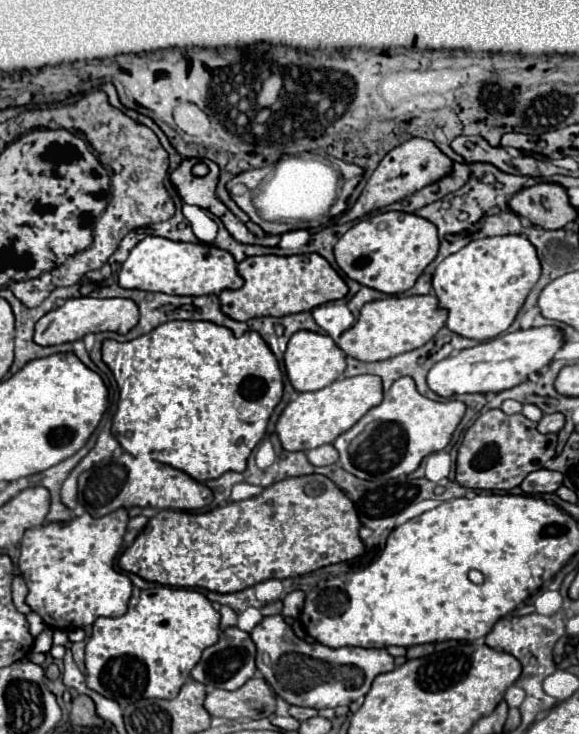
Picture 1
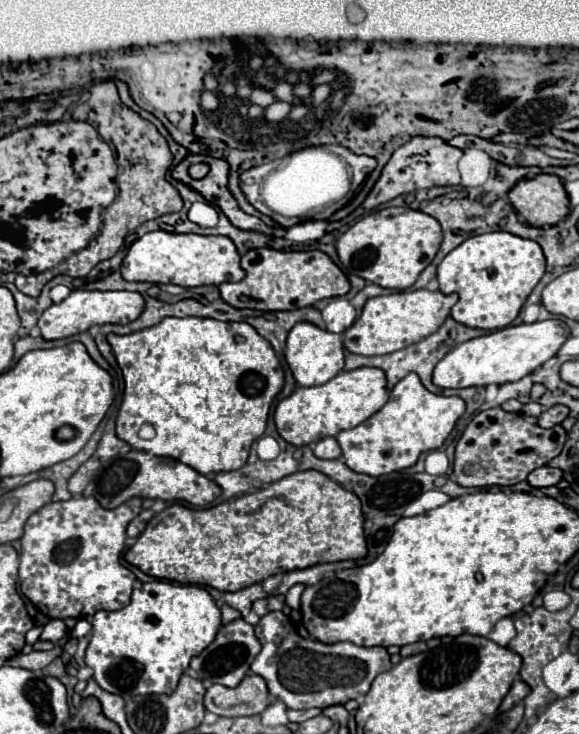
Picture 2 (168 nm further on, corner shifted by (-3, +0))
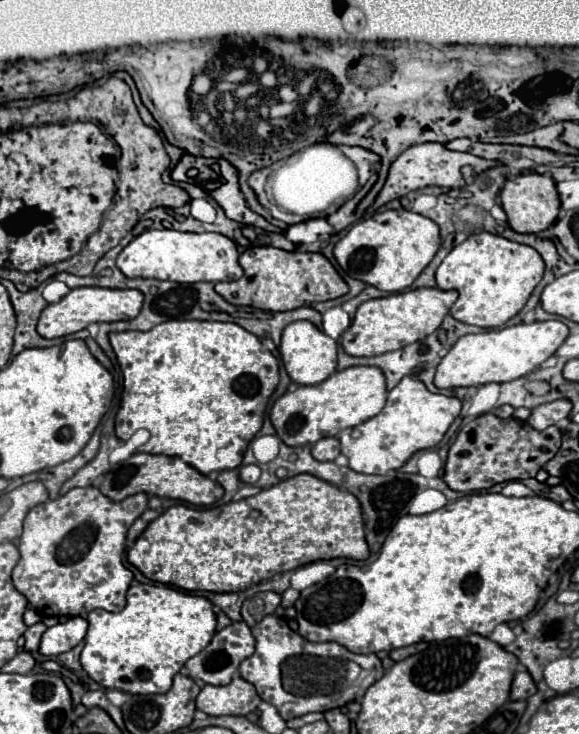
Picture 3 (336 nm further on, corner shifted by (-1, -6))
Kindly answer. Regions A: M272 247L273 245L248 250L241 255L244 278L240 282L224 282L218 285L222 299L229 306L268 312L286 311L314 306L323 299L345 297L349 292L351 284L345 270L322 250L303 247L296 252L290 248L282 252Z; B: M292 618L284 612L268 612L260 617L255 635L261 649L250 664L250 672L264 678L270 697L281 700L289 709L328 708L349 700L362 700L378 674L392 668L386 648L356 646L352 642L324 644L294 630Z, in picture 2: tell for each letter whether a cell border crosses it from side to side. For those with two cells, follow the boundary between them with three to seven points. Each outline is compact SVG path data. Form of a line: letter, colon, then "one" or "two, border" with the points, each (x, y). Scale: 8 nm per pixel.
A: one
B: one

